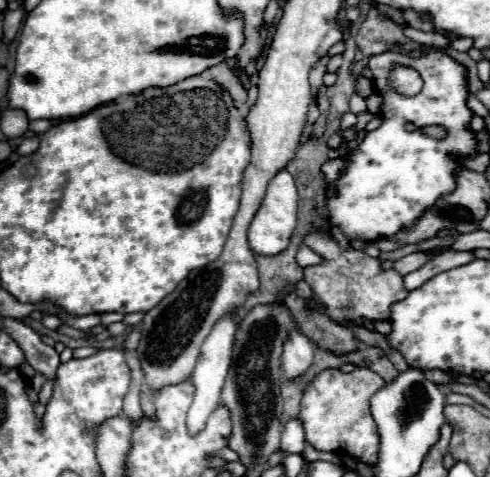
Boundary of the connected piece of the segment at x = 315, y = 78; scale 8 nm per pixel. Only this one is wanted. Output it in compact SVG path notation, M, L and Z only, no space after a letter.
M324 56L310 72L310 86L312 86L312 94L314 98L318 96L320 88L322 88L322 78L324 78L324 72L326 72L326 62L328 62L328 56Z

